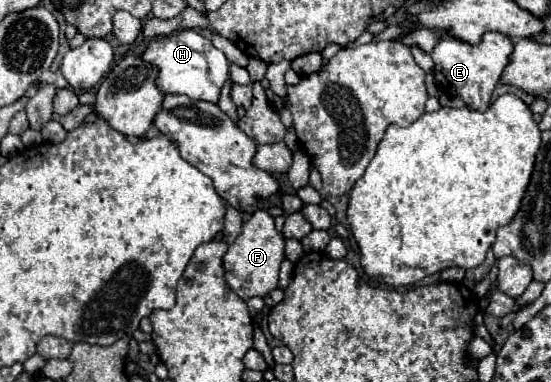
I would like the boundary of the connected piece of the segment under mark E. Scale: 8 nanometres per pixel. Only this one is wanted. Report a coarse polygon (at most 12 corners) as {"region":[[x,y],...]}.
{"region":[[486,32],[470,46],[438,40],[430,56],[442,92],[486,110],[512,42]]}

